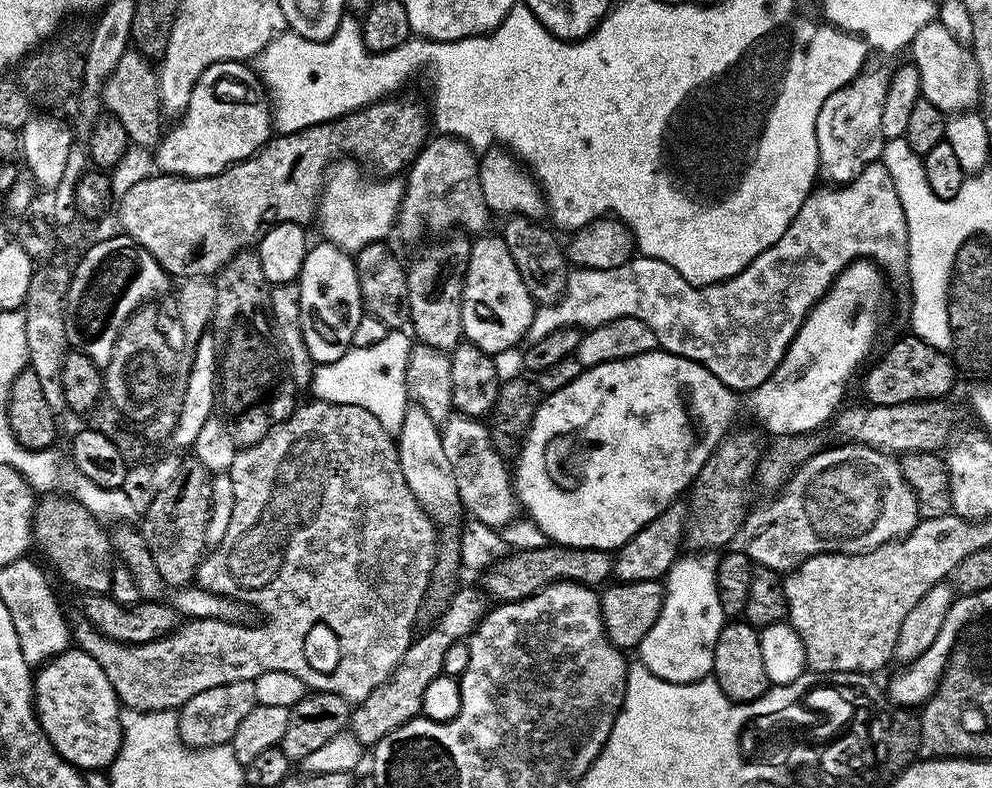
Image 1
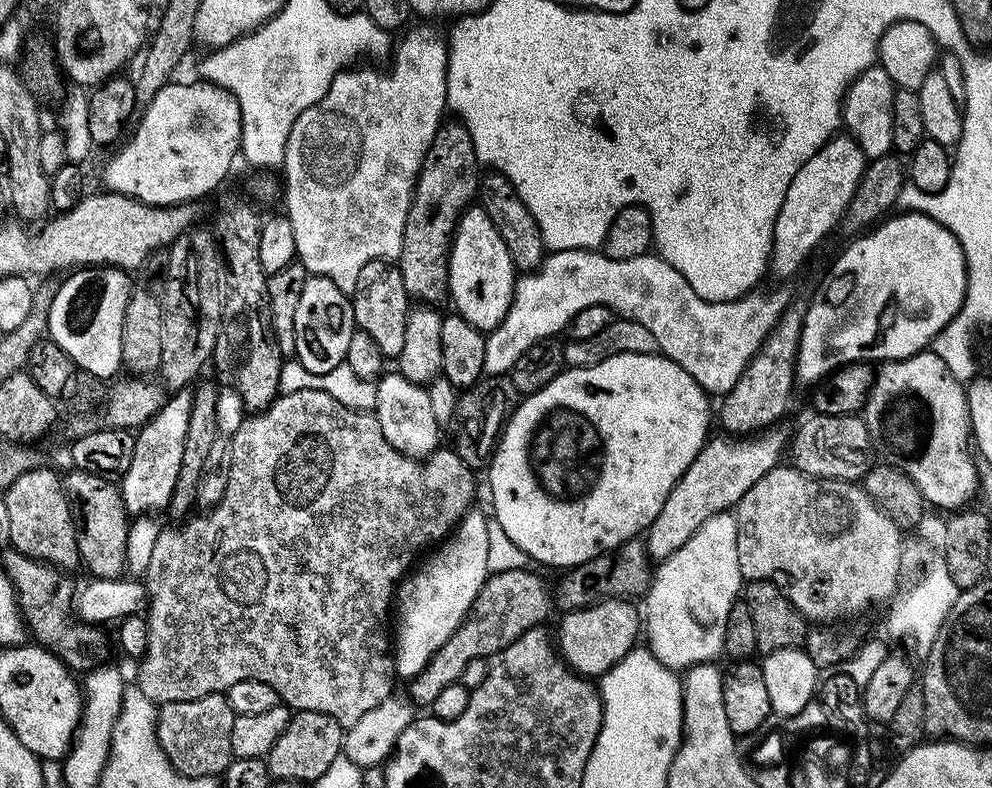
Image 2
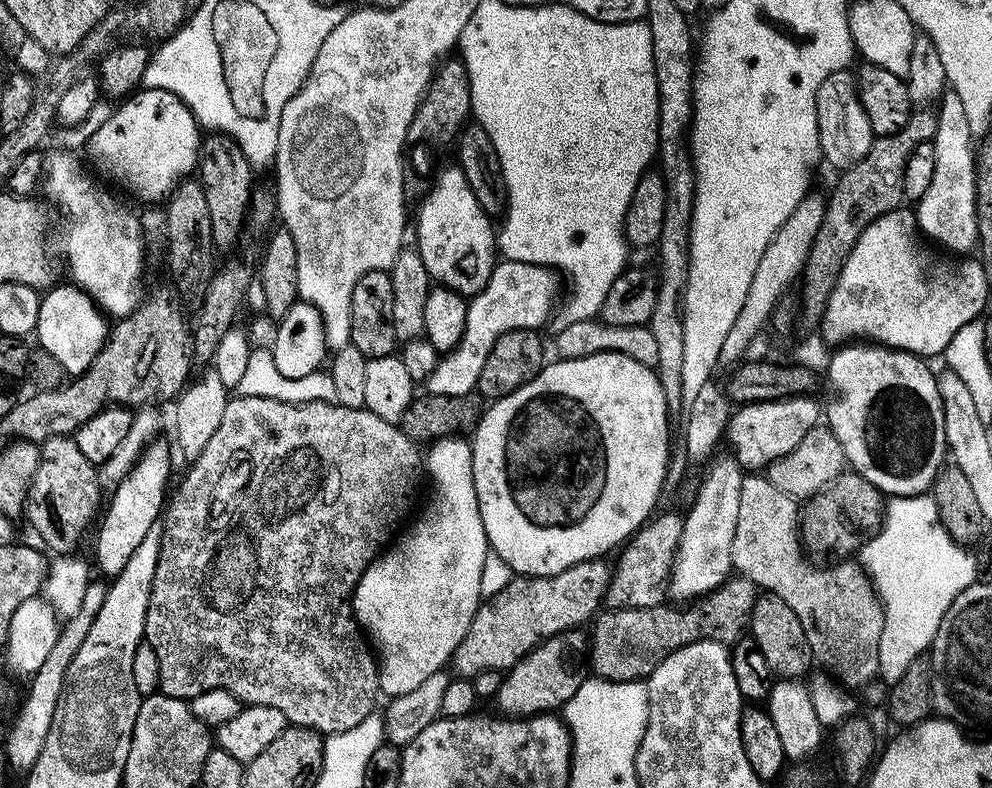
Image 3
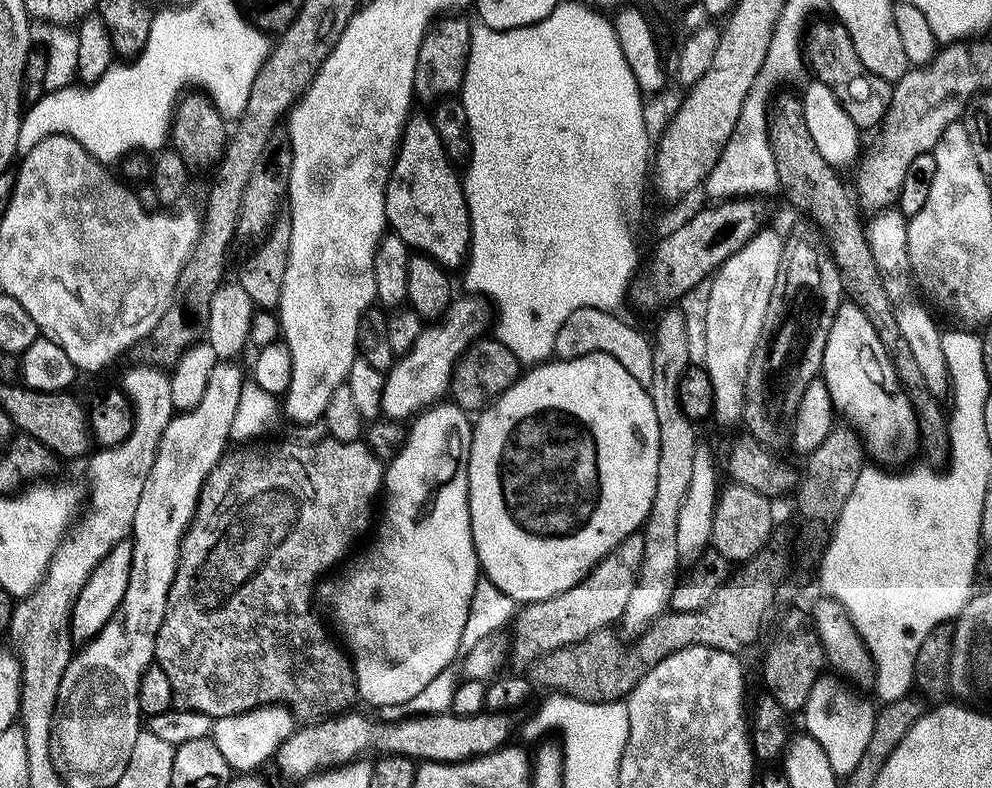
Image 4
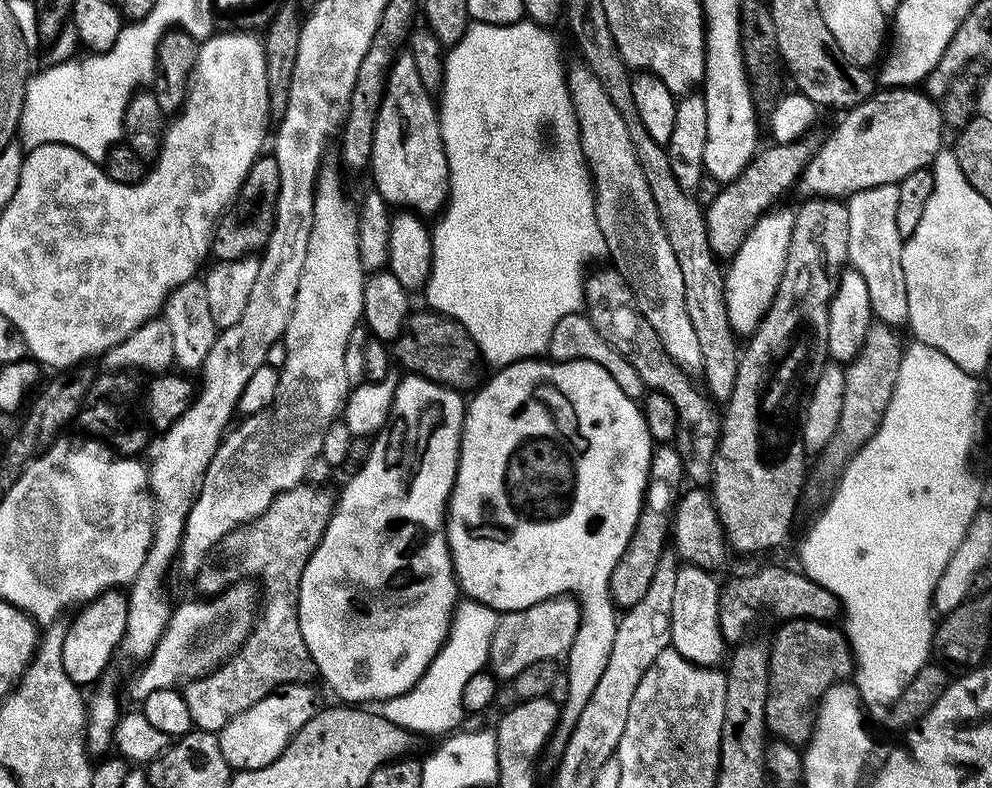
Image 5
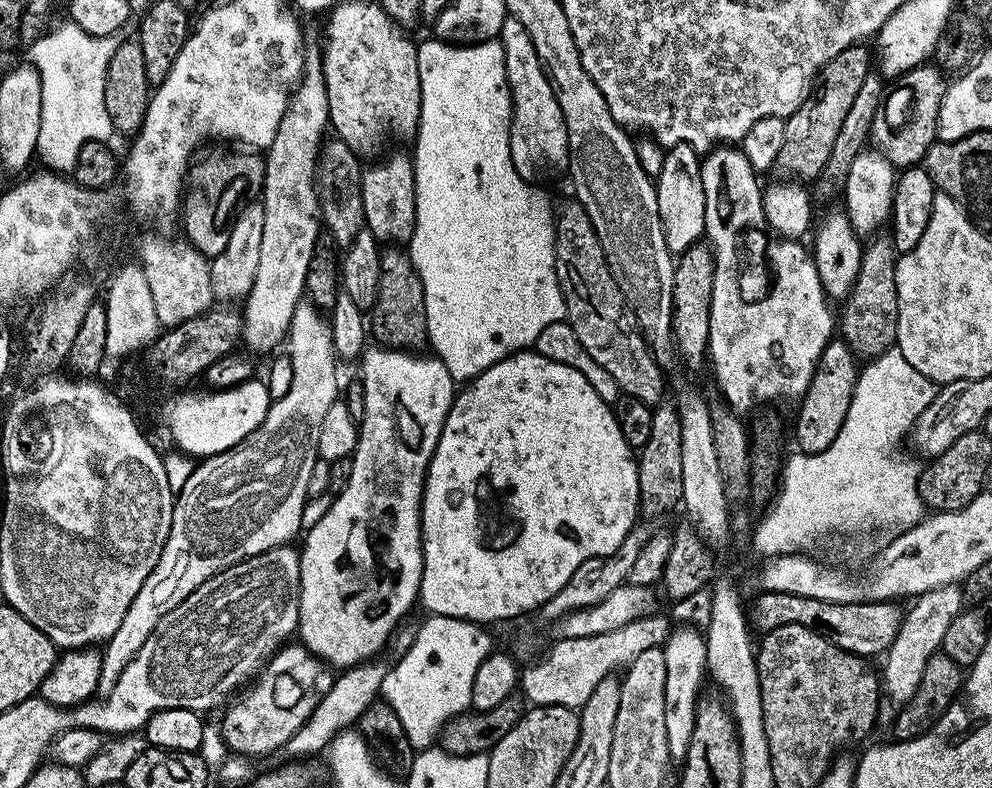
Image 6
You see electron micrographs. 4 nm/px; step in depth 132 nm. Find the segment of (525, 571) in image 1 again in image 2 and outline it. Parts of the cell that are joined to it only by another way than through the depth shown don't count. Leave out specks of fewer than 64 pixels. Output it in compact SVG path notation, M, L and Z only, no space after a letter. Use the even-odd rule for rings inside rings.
M633 538L618 547L590 558L581 564L575 564L563 573L560 585L555 585L554 600L561 609L588 608L603 600L630 600L636 596L647 597L652 584L654 564L648 554L648 545L643 539Z

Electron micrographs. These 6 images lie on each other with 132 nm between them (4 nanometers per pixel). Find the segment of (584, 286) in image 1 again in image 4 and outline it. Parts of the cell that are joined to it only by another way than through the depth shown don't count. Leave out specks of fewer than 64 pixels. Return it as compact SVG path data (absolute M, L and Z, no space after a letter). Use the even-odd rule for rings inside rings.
M472 294L453 299L447 312L429 326L421 327L413 345L387 369L384 377L384 389L380 394L380 412L397 422L403 416L411 417L420 409L434 404L440 396L449 391L452 382L452 370L468 345L477 339L476 300Z

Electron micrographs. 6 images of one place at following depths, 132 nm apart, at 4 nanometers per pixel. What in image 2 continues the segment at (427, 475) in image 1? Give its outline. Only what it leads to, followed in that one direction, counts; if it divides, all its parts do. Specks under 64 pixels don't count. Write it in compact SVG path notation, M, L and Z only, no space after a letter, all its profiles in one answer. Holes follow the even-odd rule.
M399 374L386 375L381 375L376 384L374 409L376 420L382 426L382 434L386 434L386 442L390 442L394 450L413 458L431 456L437 448L441 447L442 427L434 418L427 387L410 382L405 376Z

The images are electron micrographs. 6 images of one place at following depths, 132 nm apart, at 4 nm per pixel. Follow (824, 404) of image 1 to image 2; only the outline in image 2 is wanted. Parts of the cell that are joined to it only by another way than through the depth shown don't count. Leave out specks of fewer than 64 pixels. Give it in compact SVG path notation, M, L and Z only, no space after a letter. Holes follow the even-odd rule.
M901 211L899 215L889 215L871 230L857 235L853 244L846 245L844 253L817 286L812 301L806 304L804 329L796 355L799 383L819 385L848 364L904 360L918 355L958 315L967 293L967 262L958 238L924 213Z

